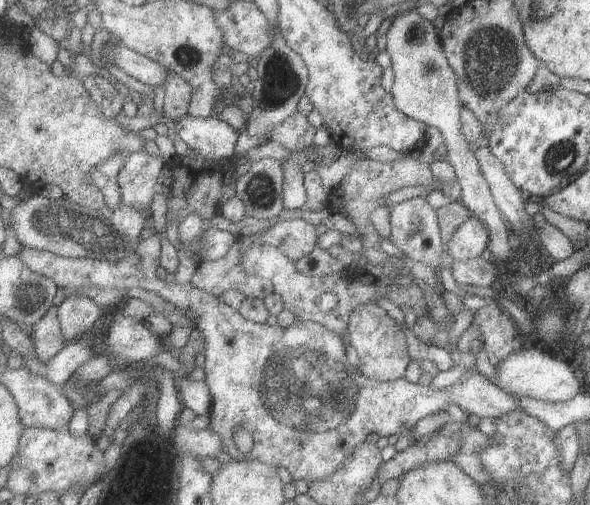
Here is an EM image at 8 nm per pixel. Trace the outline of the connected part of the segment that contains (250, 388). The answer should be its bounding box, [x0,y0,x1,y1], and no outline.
[20,233,520,486]

